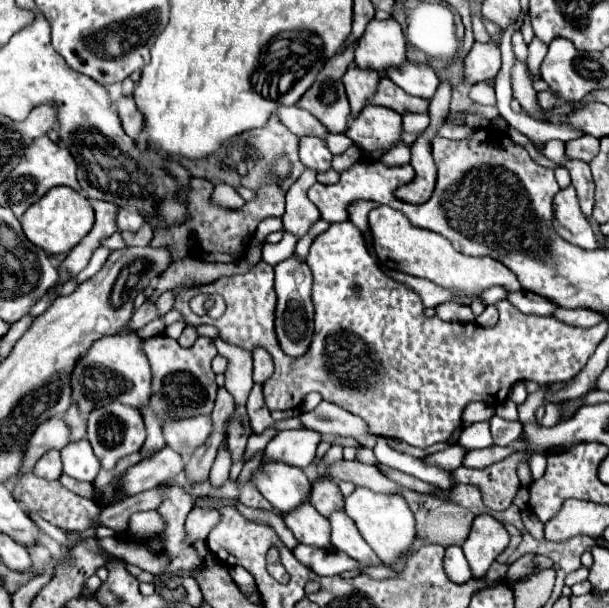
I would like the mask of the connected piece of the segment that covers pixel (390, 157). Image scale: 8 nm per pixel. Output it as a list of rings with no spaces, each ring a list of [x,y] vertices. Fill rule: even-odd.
[[[399,142],[395,148],[391,148],[389,152],[385,152],[385,154],[379,158],[379,162],[383,162],[385,166],[395,168],[395,166],[405,166],[405,164],[409,164],[409,158],[411,158],[409,146],[407,146],[405,142]]]

